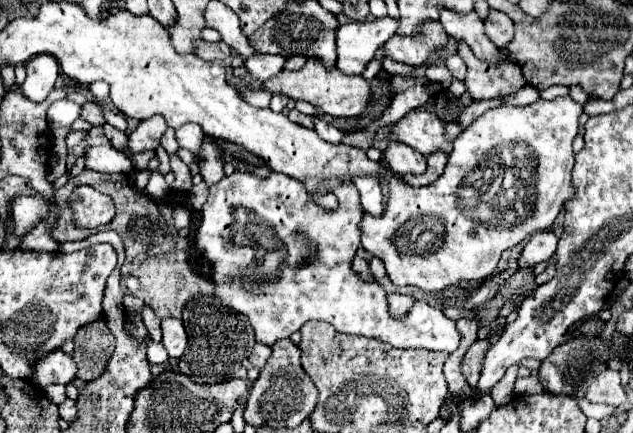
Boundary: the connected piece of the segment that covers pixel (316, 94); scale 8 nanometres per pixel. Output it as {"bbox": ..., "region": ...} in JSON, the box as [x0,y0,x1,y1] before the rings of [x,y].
{"bbox":[260,58,370,118],"region":[[[308,58],[306,66],[298,72],[282,70],[278,76],[266,80],[260,86],[260,90],[268,90],[270,94],[282,94],[288,96],[290,100],[306,100],[312,106],[320,108],[324,114],[344,116],[344,118],[360,116],[368,108],[368,100],[370,100],[370,84],[362,76],[346,76],[338,68],[326,70],[314,58]]]}

